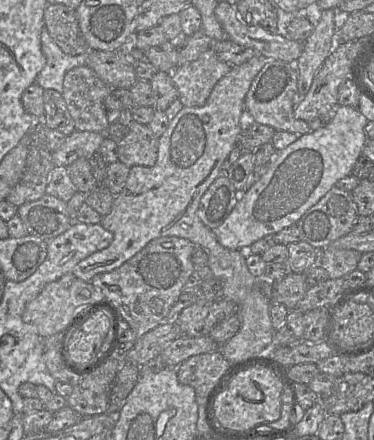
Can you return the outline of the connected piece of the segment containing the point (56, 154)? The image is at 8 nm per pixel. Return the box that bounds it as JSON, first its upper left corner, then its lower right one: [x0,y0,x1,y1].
[52,130,105,166]

